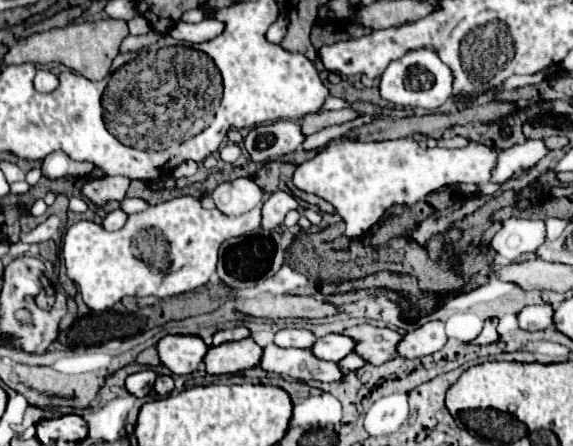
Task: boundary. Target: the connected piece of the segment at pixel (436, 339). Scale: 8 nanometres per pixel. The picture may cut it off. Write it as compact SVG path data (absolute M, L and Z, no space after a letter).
M429 321L413 331L409 331L397 343L397 355L401 357L423 357L439 351L447 343L443 321Z

